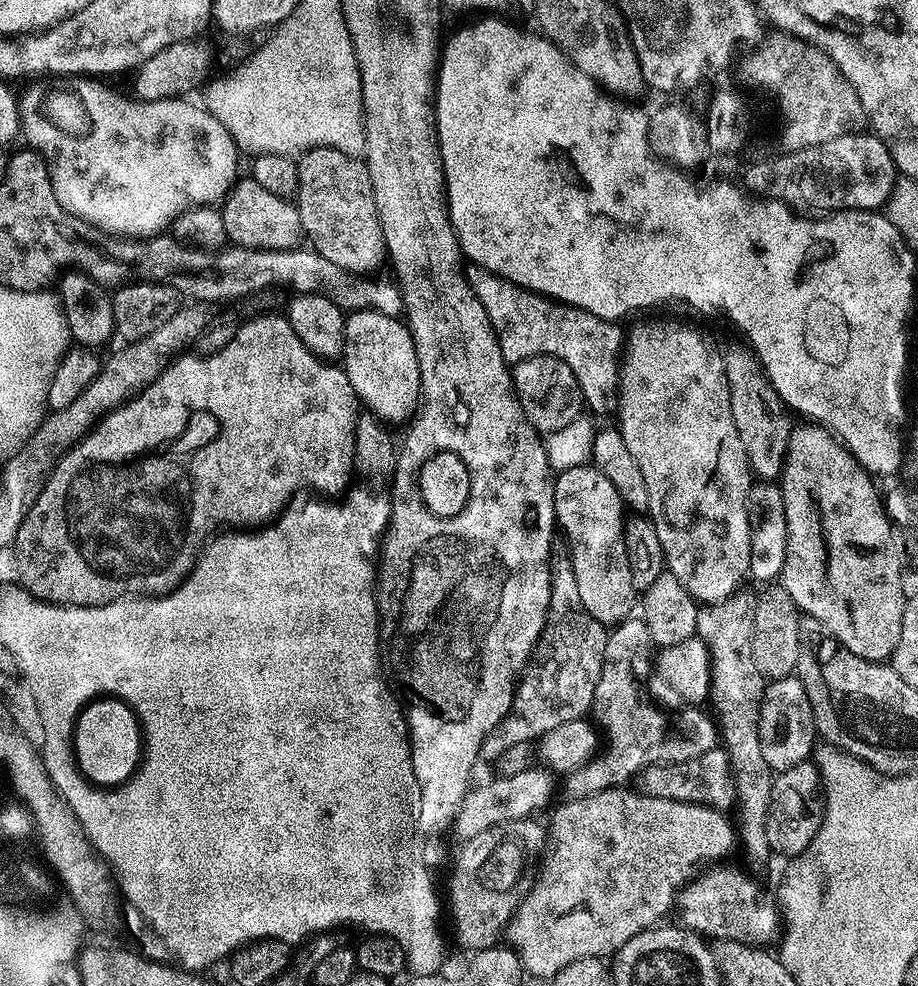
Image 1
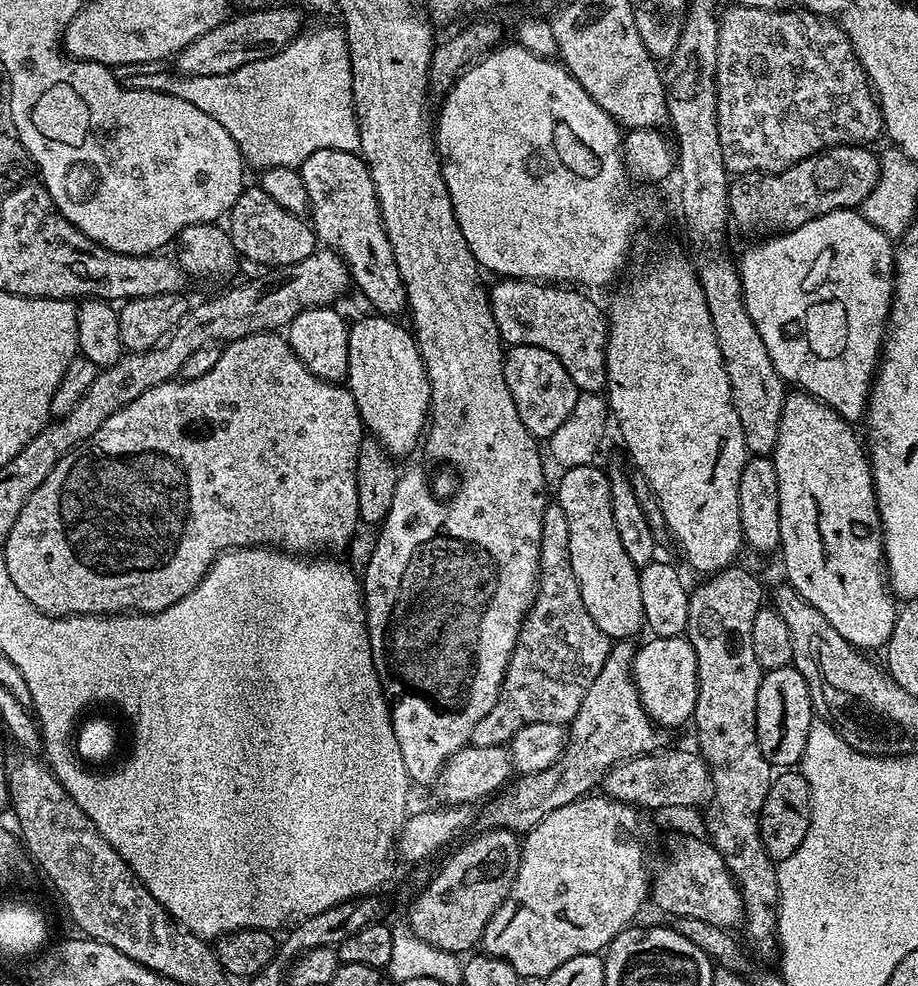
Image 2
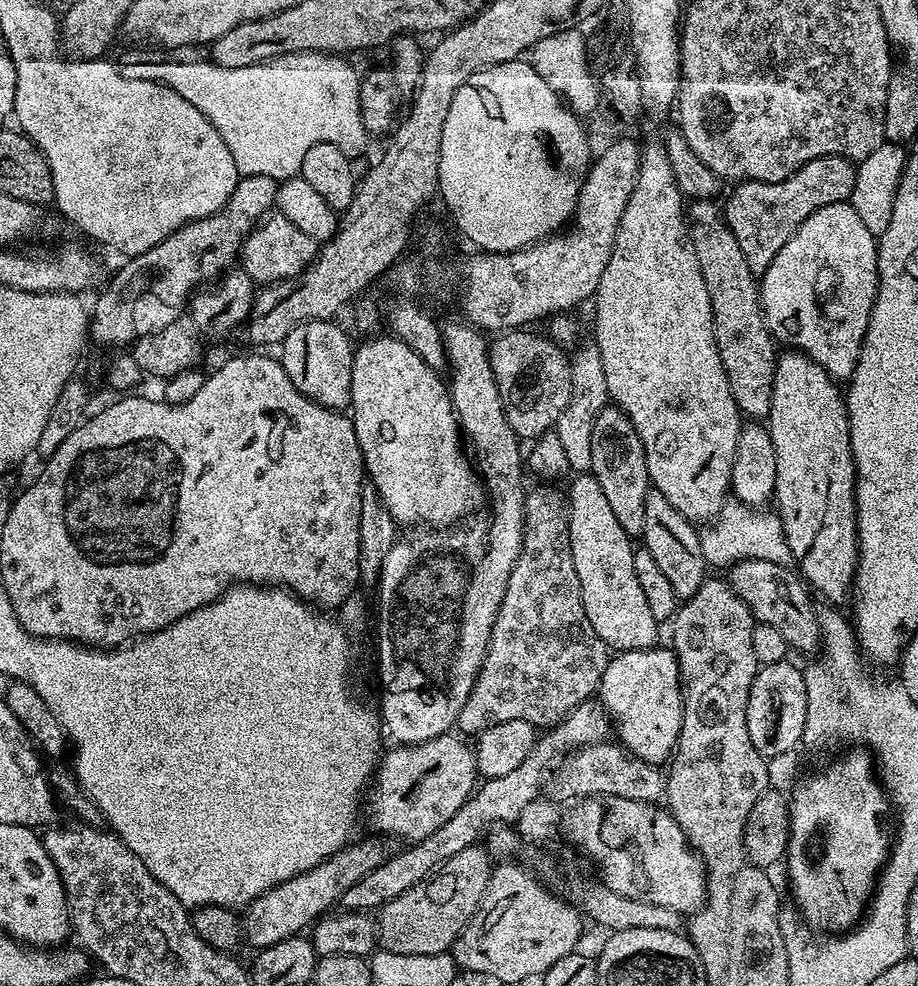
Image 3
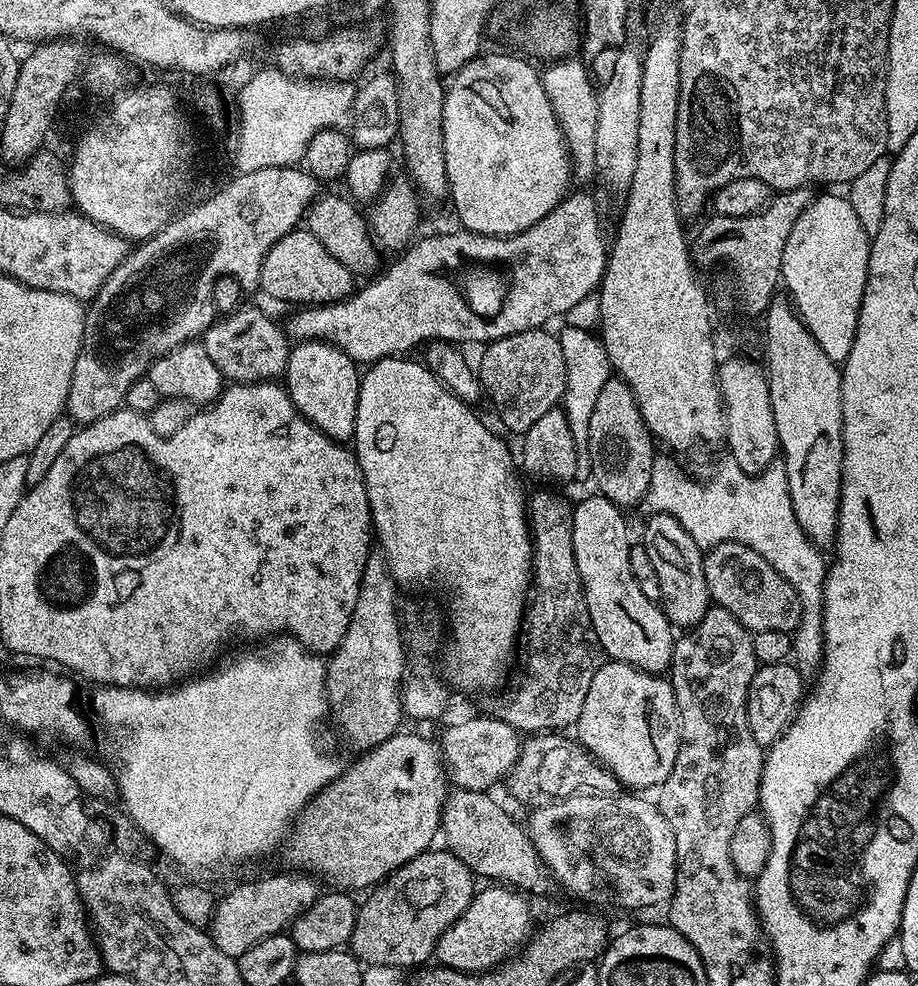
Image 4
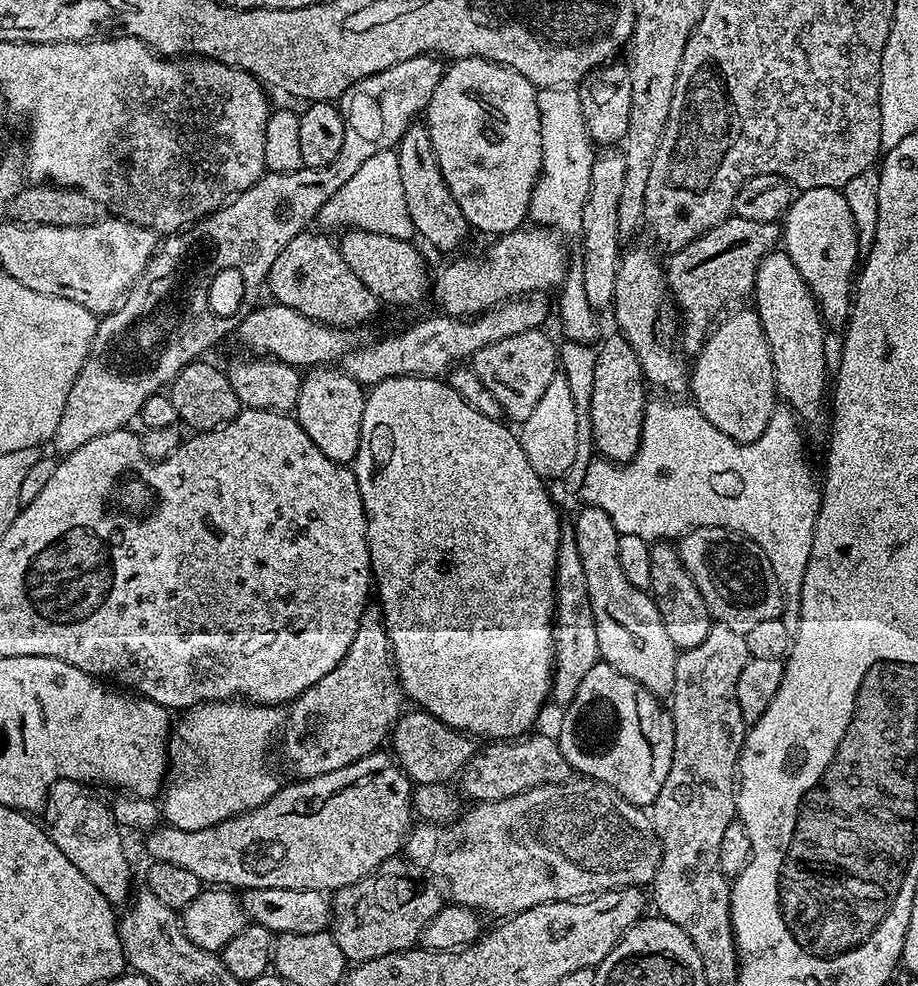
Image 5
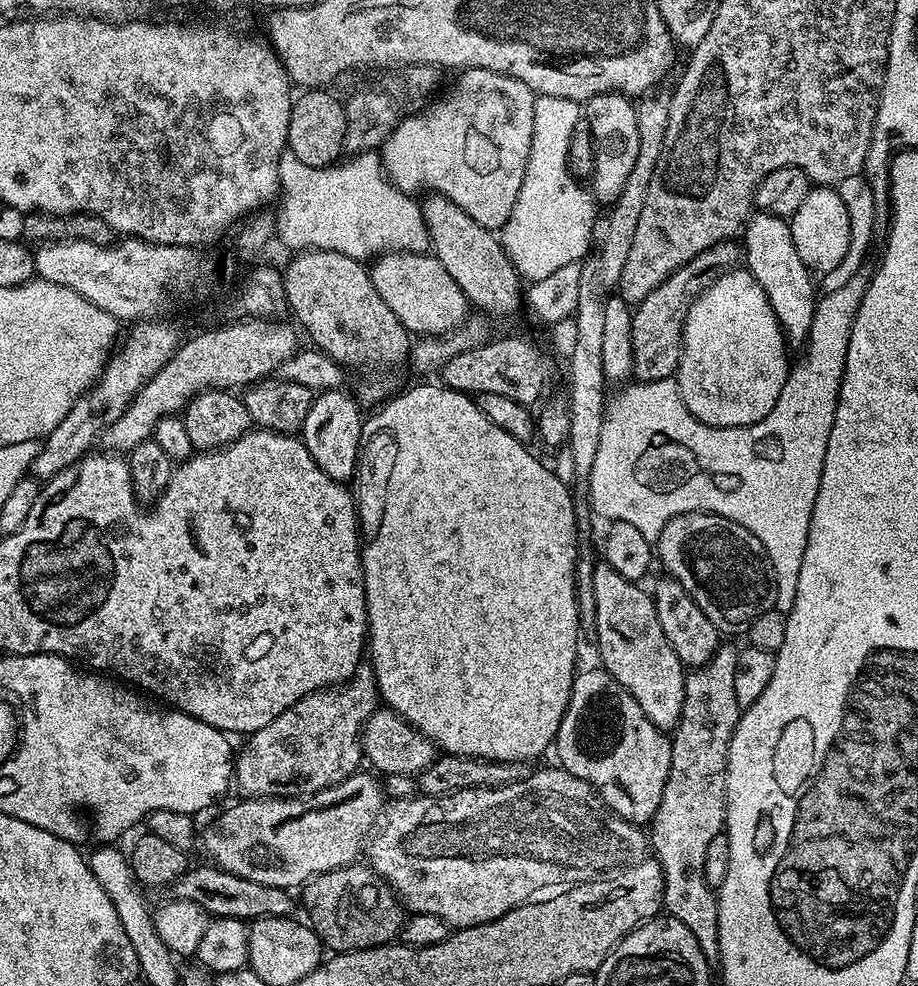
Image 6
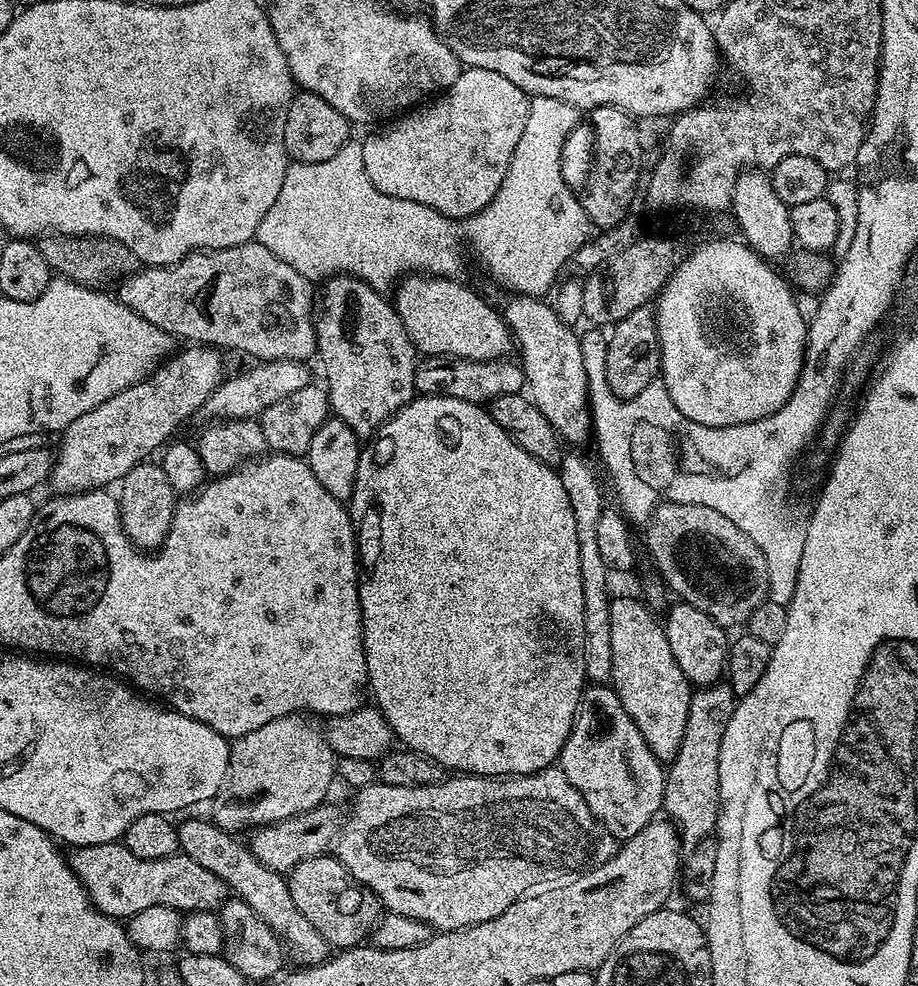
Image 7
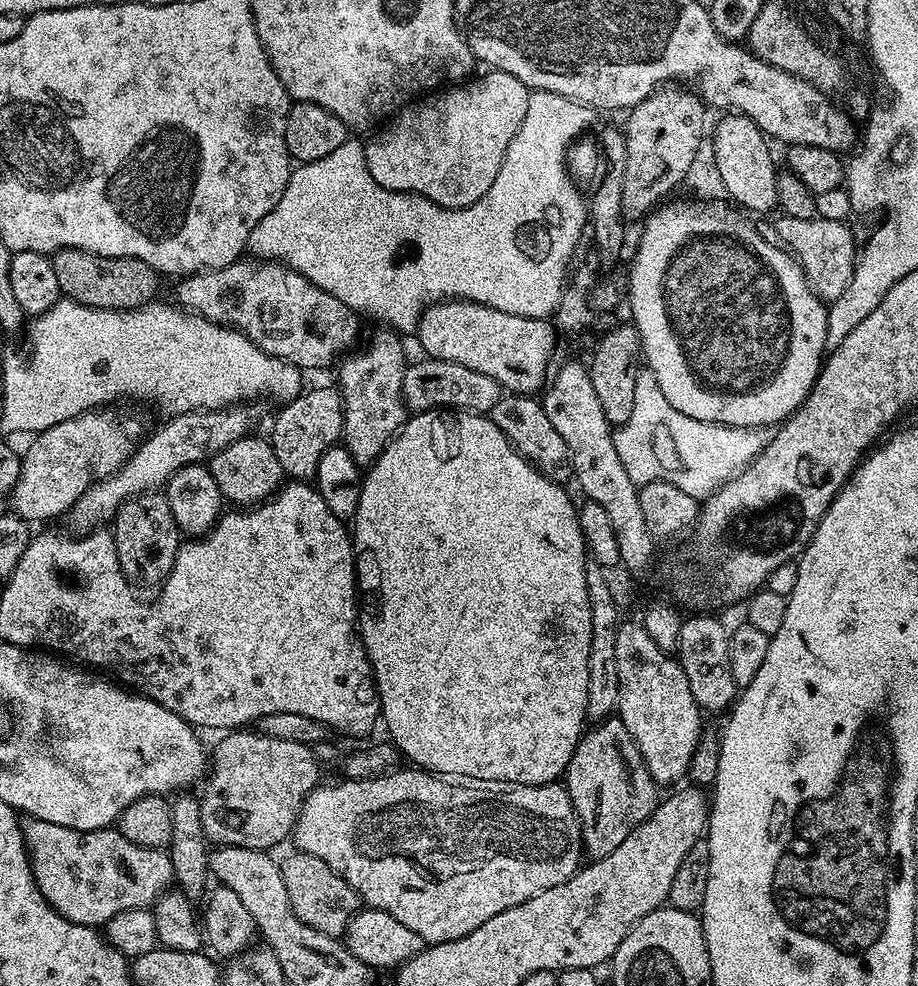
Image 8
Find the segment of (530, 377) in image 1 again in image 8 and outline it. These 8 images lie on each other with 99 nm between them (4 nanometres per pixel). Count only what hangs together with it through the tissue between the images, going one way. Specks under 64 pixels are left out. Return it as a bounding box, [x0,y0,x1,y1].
[404,358,502,414]

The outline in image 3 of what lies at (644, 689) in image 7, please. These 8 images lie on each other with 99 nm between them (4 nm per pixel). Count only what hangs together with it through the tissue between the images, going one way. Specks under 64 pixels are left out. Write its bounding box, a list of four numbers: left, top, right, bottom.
[566,474,658,652]

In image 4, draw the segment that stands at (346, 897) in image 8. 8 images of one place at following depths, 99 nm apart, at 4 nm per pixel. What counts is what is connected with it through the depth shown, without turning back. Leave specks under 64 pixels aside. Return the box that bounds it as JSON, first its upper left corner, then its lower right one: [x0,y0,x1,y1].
[350,850,478,970]

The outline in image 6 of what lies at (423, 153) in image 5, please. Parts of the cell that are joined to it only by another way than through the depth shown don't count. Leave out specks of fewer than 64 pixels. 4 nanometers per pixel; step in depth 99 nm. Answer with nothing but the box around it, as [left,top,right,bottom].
[420,194,522,317]

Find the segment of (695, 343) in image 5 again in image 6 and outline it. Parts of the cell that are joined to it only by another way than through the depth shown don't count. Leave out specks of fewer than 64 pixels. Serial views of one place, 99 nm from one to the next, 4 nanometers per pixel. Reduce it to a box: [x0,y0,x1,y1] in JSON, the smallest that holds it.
[632,239,742,382]

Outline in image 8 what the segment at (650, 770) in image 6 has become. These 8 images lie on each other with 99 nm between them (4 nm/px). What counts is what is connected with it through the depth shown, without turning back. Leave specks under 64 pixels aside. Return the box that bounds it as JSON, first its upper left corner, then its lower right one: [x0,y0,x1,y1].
[566,718,658,858]

